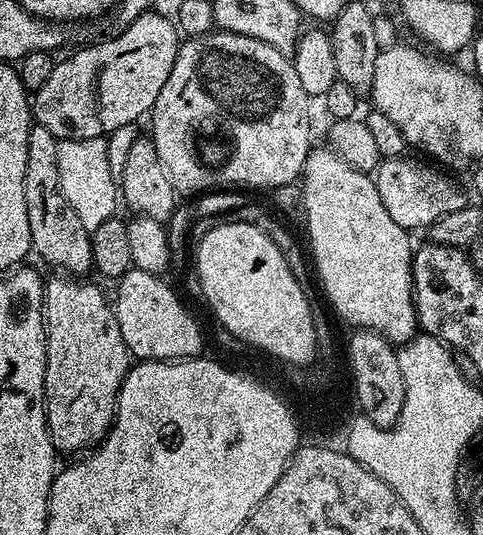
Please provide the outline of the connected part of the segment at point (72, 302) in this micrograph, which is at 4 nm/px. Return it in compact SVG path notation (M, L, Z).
M51 274L45 280L43 289L43 325L45 326L45 354L47 361L45 362L45 386L43 387L43 406L47 414L47 429L51 435L51 441L55 447L56 453L63 452L79 452L75 454L83 454L88 450L98 446L107 436L107 431L111 428L111 423L115 420L115 403L119 397L119 391L123 385L123 379L127 377L127 369L133 363L133 357L128 352L125 342L121 338L121 326L117 326L117 318L115 317L115 309L103 297L103 292L95 284L86 284L86 279L76 278L71 274Z

